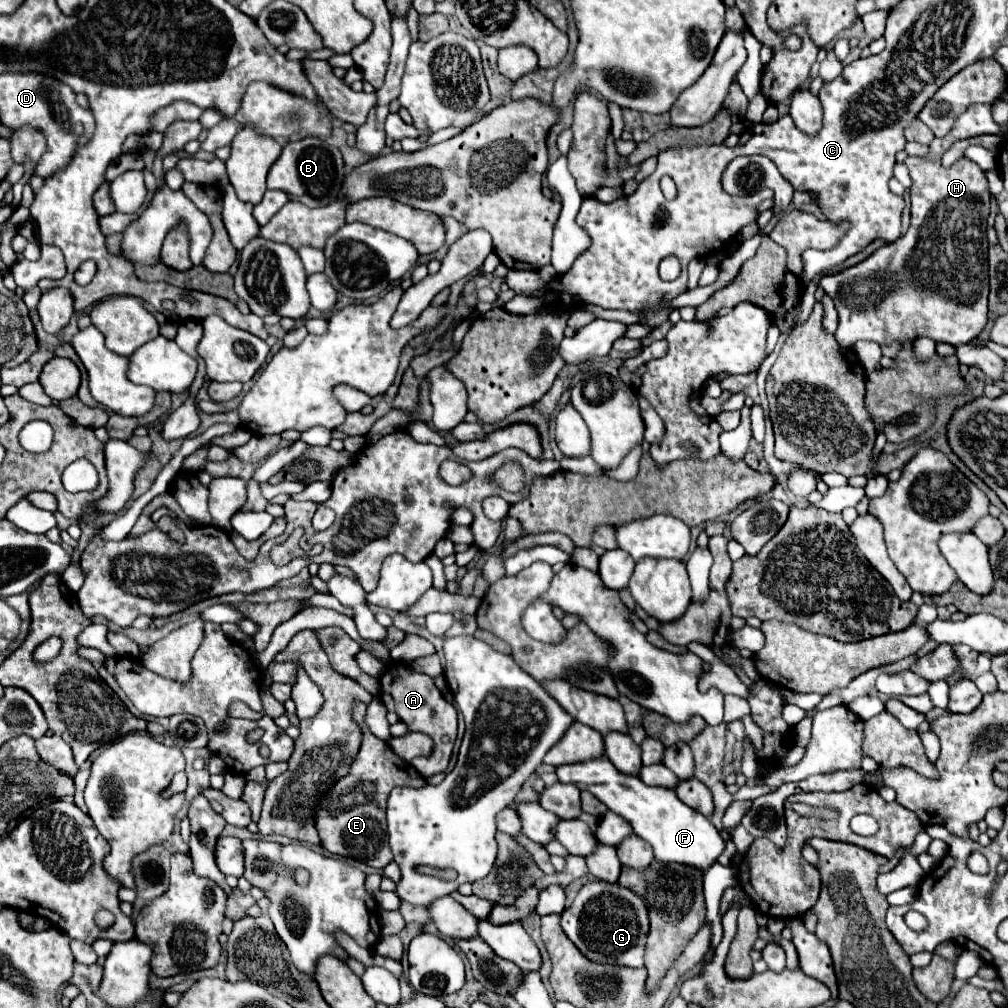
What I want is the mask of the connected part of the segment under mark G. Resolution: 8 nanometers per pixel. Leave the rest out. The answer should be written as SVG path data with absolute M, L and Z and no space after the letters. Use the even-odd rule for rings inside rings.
M587 882L573 904L563 910L561 926L567 938L577 946L587 960L597 964L619 964L627 968L643 968L645 940L649 932L647 906L641 896L611 882Z

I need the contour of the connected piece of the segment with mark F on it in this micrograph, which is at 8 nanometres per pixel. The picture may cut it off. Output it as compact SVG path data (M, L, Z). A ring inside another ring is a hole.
M605 756L583 764L563 764L557 768L557 776L563 784L575 784L579 790L589 790L611 812L623 816L633 826L633 832L653 846L655 860L659 860L661 864L687 864L691 868L707 872L725 850L725 840L711 824L711 820L687 808L675 796L675 790L647 786L635 776L619 774Z

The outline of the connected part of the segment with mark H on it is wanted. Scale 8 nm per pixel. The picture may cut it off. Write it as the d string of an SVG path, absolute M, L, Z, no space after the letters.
M973 104L967 108L953 130L945 138L933 138L929 144L929 154L923 158L907 158L911 184L911 226L899 240L881 246L861 264L847 268L839 274L829 274L819 280L819 286L833 298L839 312L839 328L835 340L843 348L853 348L859 340L877 342L881 346L891 346L893 342L905 344L915 338L931 338L933 342L945 342L951 346L967 344L981 334L987 324L987 296L989 296L989 276L987 276L987 216L991 192L987 186L985 172L969 158L961 158L951 168L941 166L941 156L957 140L965 140L979 134L1003 135L1003 126L991 118L989 104Z

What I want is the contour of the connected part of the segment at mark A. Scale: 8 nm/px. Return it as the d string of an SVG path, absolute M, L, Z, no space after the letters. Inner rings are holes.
M391 662L387 664L383 676L379 678L381 684L381 700L387 706L389 712L395 712L413 732L425 732L435 740L433 754L429 758L415 758L413 766L423 778L429 778L437 772L443 772L449 764L451 750L457 738L457 710L453 704L449 704L443 694L433 684L433 678L415 672L407 664Z

